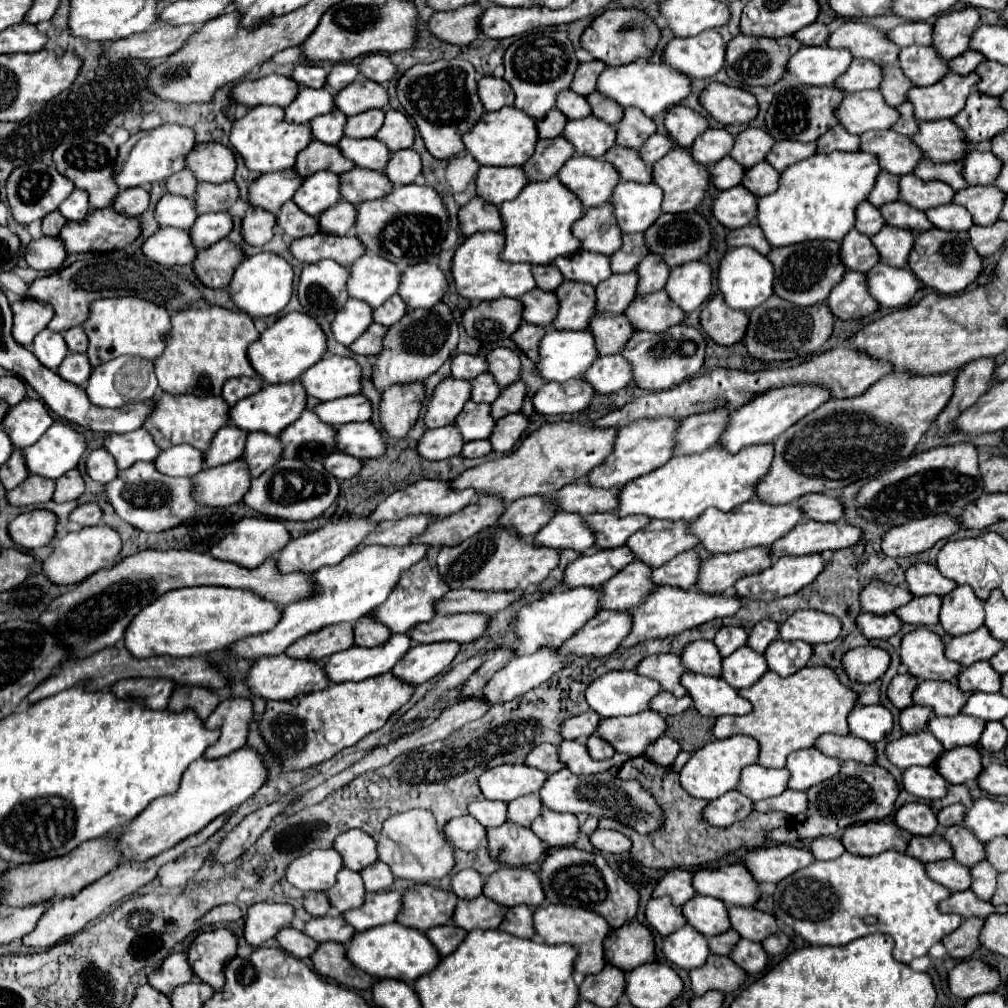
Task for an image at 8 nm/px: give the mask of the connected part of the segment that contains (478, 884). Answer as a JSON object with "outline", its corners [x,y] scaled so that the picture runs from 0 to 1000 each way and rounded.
{"outline":[[[457,863],[449,869],[447,881],[457,893],[469,893],[479,887],[481,869],[477,869],[473,863]]]}

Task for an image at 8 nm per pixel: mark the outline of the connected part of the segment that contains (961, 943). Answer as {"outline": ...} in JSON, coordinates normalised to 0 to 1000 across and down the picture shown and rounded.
{"outline":[[[975,911],[955,913],[955,917],[947,925],[943,925],[941,929],[936,931],[936,937],[939,938],[941,946],[949,952],[955,952],[955,950],[963,948],[973,938],[971,927],[975,923],[975,917],[977,917]]]}

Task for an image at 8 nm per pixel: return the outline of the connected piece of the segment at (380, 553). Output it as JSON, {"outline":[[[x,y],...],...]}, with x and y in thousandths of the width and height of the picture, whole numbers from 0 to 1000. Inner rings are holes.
{"outline":[[[408,540],[408,542],[396,542],[396,544],[362,542],[356,548],[342,552],[340,558],[336,558],[334,562],[316,563],[314,567],[311,567],[311,575],[314,583],[311,585],[309,593],[301,593],[281,601],[279,615],[271,625],[235,635],[231,641],[225,643],[225,649],[241,655],[275,651],[275,649],[281,649],[283,643],[289,641],[295,633],[311,629],[322,621],[336,619],[336,617],[354,617],[356,613],[360,613],[362,609],[366,609],[370,603],[374,603],[384,595],[386,587],[396,577],[398,567],[404,565],[408,560],[416,558],[424,550],[424,546],[426,544],[420,540]]]}

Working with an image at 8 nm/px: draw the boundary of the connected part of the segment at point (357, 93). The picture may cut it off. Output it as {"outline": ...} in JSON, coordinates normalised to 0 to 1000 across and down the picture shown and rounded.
{"outline":[[[354,79],[332,95],[332,107],[342,111],[344,115],[352,115],[368,107],[380,109],[384,105],[386,105],[384,87],[368,79]]]}

